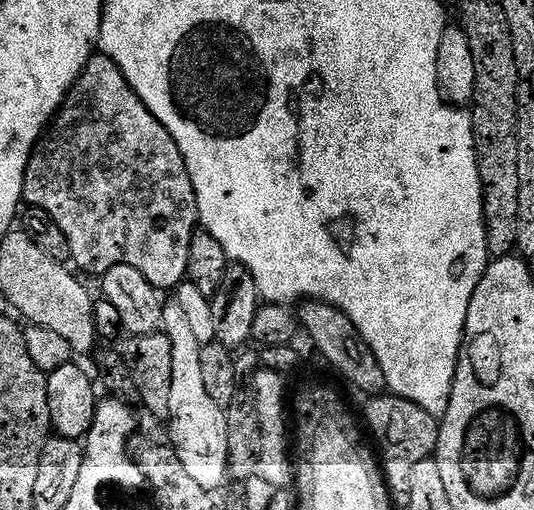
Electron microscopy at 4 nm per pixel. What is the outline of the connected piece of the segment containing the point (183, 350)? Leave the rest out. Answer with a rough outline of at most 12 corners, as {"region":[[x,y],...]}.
{"region":[[175,301],[171,446],[202,489],[229,478],[225,408],[210,401],[202,344]]}

